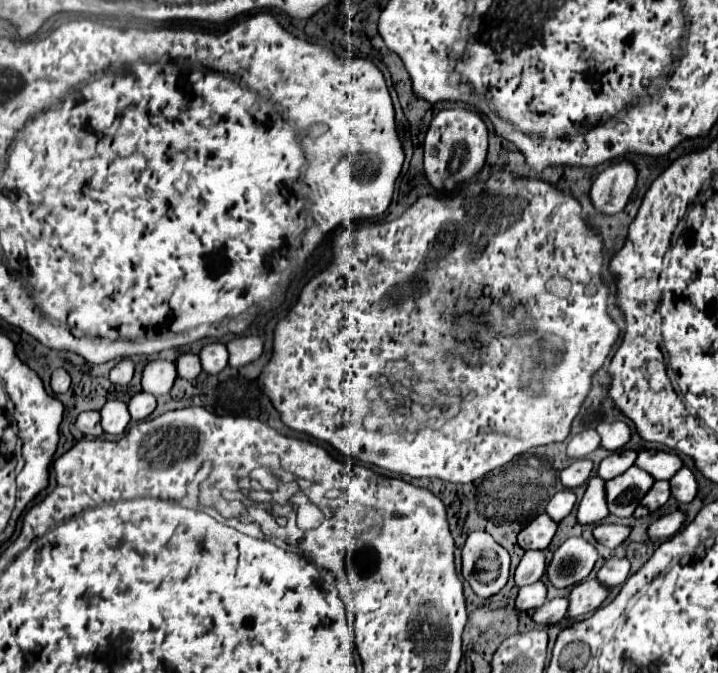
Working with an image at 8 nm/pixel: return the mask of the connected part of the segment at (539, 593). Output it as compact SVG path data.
M535 582L535 584L523 586L523 588L519 588L517 600L515 600L515 608L519 612L525 612L529 608L539 608L545 602L545 596L547 596L547 588L545 588L543 582Z

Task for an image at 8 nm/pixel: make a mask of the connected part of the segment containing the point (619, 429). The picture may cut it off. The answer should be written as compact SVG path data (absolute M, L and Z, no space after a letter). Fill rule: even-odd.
M613 422L613 424L599 424L597 426L597 432L601 436L601 448L605 450L619 450L621 446L627 444L631 432L629 432L629 426L625 422Z

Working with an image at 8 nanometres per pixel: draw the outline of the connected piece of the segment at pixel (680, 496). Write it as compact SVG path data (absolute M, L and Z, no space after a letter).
M681 468L671 480L671 494L677 502L691 502L697 494L697 480L689 468Z

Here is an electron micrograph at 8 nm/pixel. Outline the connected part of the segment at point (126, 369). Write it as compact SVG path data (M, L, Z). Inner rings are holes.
M131 360L119 362L109 374L109 380L119 386L127 386L131 382L131 378L133 378L133 362Z

